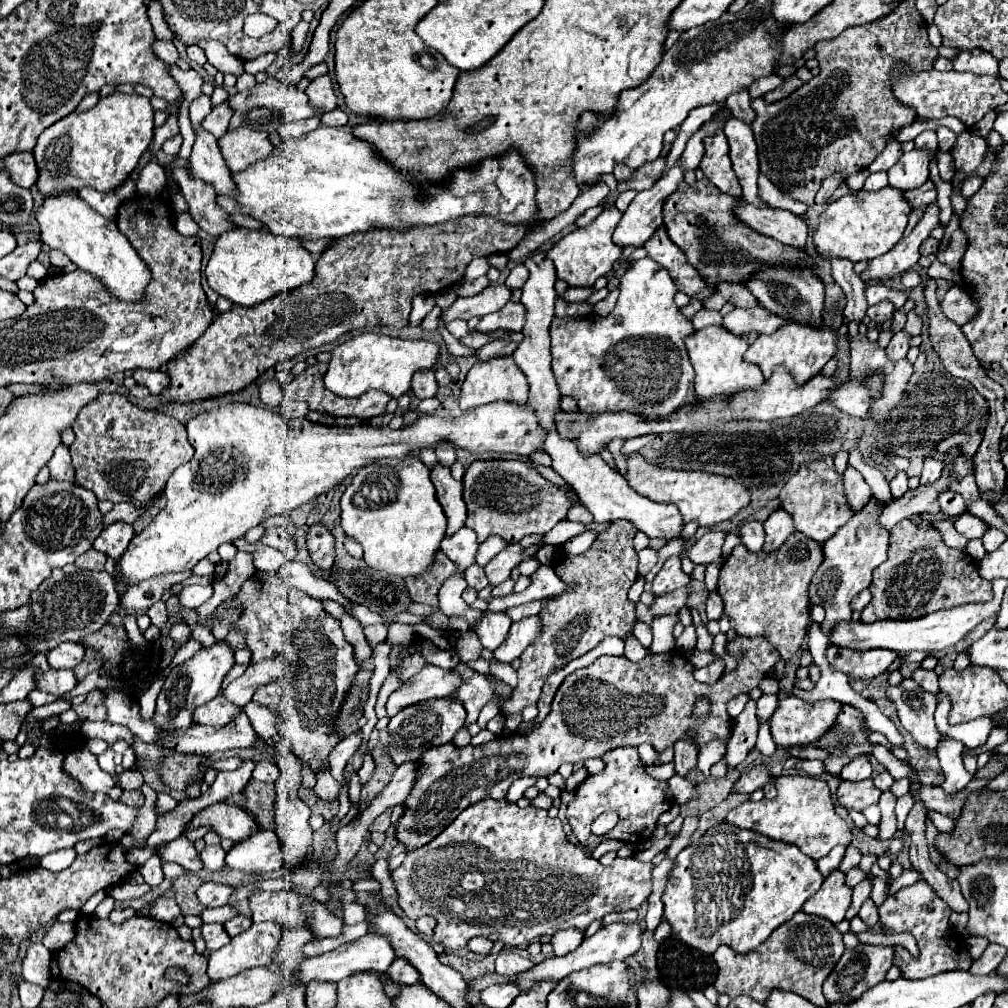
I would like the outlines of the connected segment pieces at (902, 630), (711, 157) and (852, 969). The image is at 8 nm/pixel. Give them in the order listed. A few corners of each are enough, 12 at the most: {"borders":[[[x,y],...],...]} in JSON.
{"borders":[[[1000,604],[938,610],[918,620],[842,620],[830,644],[848,650],[944,650]],[[722,130],[704,138],[698,168],[724,194],[740,196]],[[890,946],[846,950],[824,982],[828,1004],[848,1004],[884,980]]]}

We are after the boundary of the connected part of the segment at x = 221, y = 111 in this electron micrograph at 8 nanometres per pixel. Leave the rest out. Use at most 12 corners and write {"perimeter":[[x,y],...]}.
{"perimeter":[[216,106],[204,120],[204,130],[220,138],[228,130],[234,110]]}

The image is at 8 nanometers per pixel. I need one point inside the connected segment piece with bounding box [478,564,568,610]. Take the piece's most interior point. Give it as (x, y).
(544, 583)

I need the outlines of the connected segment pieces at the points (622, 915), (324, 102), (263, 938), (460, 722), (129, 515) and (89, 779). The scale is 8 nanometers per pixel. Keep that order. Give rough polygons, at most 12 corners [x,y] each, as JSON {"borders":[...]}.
{"borders":[[[636,910],[604,916],[604,926],[612,922],[636,922]],[[330,76],[308,84],[312,106],[322,112],[336,108]],[[254,922],[248,932],[210,954],[209,978],[218,981],[264,966],[282,928]],[[430,698],[390,718],[394,764],[452,742],[458,698]],[[114,504],[102,516],[104,526],[112,522],[134,524],[142,516],[136,506]],[[88,748],[70,750],[62,770],[86,792],[114,786]]]}

